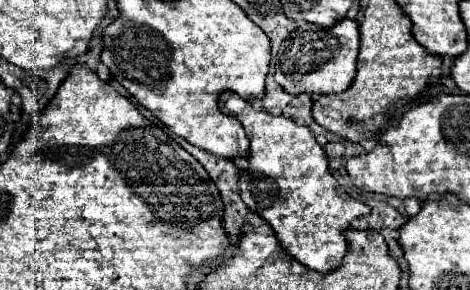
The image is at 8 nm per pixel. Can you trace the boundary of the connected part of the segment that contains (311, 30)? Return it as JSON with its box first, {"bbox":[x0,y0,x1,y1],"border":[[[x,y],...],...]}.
{"bbox":[275,19,359,95],"border":[[[343,19],[333,27],[323,29],[321,25],[307,25],[305,29],[291,31],[279,47],[275,81],[287,93],[309,93],[309,95],[331,95],[343,93],[355,79],[355,63],[359,53],[359,25],[353,19]]]}

